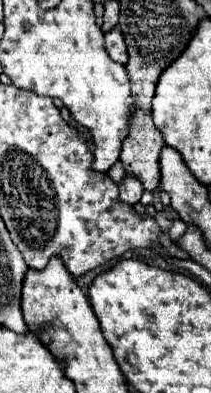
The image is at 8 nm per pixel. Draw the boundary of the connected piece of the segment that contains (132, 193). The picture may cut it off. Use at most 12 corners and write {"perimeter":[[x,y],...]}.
{"perimeter":[[123,179],[119,201],[125,205],[139,203],[143,187],[135,179]]}

